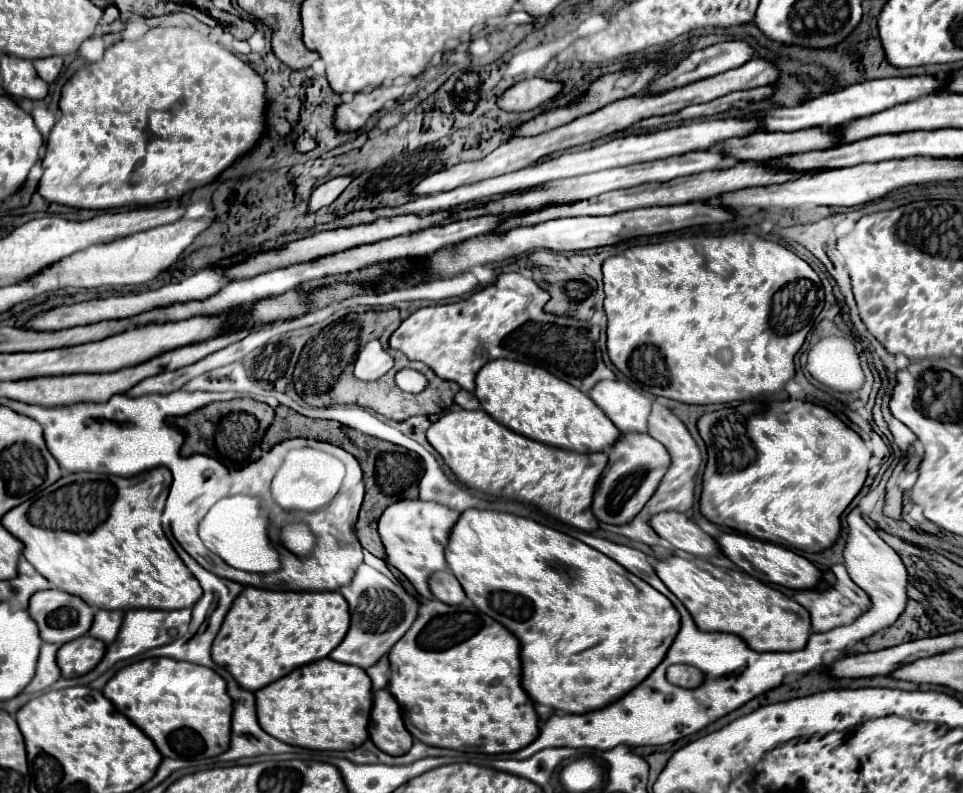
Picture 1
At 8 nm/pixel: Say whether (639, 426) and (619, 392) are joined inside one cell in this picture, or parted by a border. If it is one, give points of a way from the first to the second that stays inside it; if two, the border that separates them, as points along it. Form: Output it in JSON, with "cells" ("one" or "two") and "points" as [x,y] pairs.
{"cells":"one","points":[[640,420]]}

